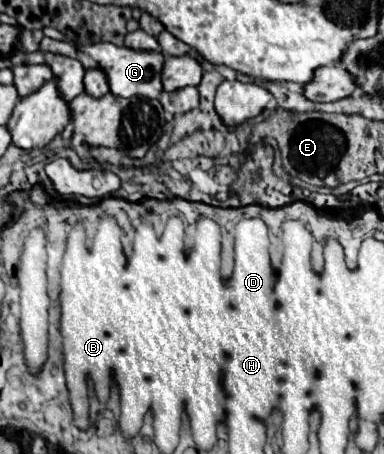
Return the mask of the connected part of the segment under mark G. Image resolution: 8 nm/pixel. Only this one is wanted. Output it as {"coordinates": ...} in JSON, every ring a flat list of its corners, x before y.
{"coordinates":[[44,38,40,44,42,50,50,50,56,54,64,54,70,58,76,58,84,64,84,68,104,68,110,84,110,92,114,96,130,98,130,96,142,96,142,98,158,98,162,88,162,68,164,68,164,54,152,52,152,50,132,50,126,46,114,46,114,44,92,44,92,46,78,46,74,48,70,42,56,42,50,38]]}

